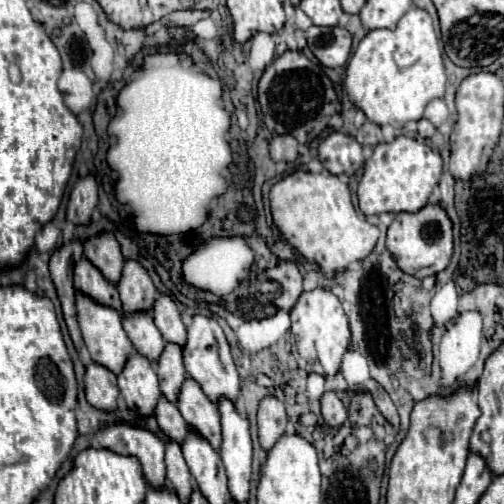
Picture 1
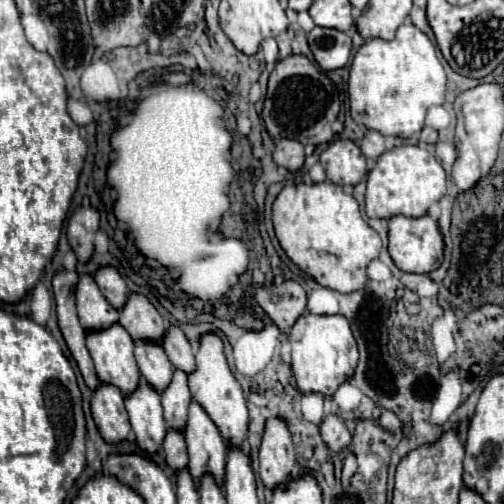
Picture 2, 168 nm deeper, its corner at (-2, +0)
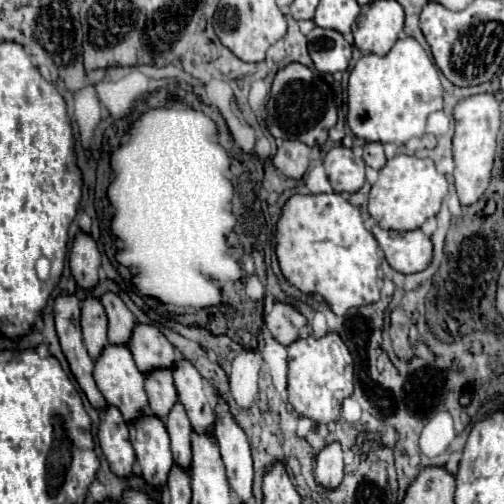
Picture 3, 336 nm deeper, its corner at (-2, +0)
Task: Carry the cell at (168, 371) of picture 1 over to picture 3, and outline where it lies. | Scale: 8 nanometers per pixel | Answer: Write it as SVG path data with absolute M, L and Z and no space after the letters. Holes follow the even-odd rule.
M176 402L172 412L166 416L166 428L172 440L172 454L174 454L174 464L182 468L184 472L190 472L190 462L192 462L192 448L190 448L190 436L192 436L192 426L188 422L188 416L184 414L184 406Z

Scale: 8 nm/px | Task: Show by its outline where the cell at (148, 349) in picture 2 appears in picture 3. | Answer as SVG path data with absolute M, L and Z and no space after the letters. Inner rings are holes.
M156 370L156 372L148 374L146 376L146 394L148 394L150 412L158 418L166 418L178 400L172 372Z

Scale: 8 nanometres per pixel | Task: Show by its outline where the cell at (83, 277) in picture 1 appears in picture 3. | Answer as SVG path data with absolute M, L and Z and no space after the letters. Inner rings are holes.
M86 298L82 304L82 336L92 360L98 360L106 346L108 318L104 306L96 298Z

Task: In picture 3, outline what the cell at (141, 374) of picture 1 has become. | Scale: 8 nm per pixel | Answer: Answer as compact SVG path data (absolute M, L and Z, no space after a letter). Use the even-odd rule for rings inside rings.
M144 414L130 424L130 442L142 468L144 482L156 490L162 488L174 464L164 422L154 414Z

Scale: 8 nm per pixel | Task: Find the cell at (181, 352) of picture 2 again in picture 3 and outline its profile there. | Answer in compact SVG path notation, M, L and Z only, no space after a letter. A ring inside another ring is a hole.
M180 360L174 366L172 374L178 398L192 422L192 428L196 430L196 434L212 434L216 416L206 394L204 378L188 360Z

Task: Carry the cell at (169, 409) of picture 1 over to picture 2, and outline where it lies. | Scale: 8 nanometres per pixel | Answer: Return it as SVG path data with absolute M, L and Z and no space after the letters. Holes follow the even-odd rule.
M168 428L166 438L164 438L164 452L166 452L166 462L172 470L182 470L184 466L188 466L186 442L180 430Z

